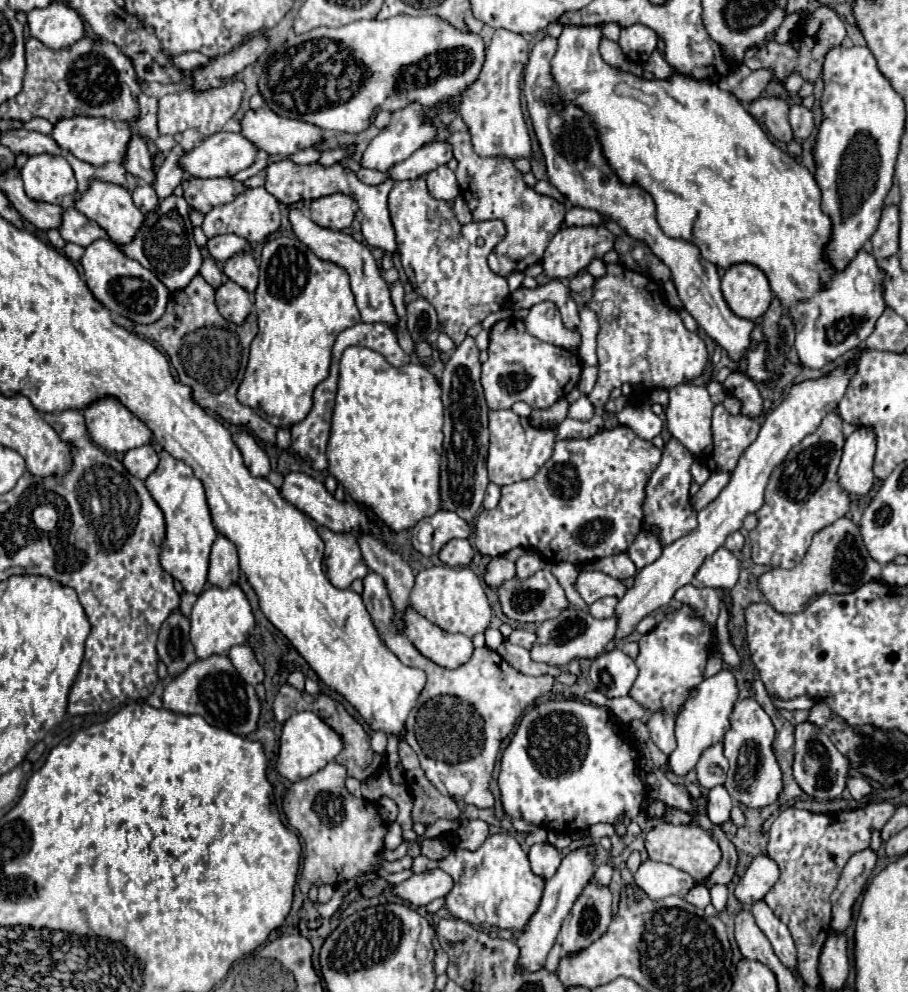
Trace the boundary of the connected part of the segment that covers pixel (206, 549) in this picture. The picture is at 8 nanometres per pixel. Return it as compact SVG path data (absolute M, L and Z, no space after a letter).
M161 451L159 457L161 461L157 469L145 481L145 487L165 515L165 539L161 545L159 561L161 567L173 579L177 579L187 593L199 595L207 585L209 553L219 533L211 523L203 483L193 475L193 469L179 459L173 459L167 451Z

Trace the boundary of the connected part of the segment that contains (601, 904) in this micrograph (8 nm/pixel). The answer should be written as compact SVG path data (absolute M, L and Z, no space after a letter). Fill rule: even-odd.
M591 879L563 921L559 939L565 953L577 953L605 933L613 917L611 903L609 887L599 887Z

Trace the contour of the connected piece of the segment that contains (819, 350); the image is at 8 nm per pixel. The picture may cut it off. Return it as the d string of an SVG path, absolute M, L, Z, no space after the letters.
M565 25L563 33L559 37L559 49L553 57L553 77L555 83L561 89L561 95L565 101L577 103L581 105L587 113L591 113L591 119L595 121L595 127L599 129L599 137L603 137L603 153L609 161L609 165L615 169L615 173L619 175L619 179L623 183L637 183L643 189L647 189L647 193L651 193L651 197L655 199L657 205L657 221L661 225L661 229L669 235L669 237L677 237L677 239L685 239L691 241L699 247L703 259L707 259L709 263L721 267L721 269L729 269L733 265L739 263L749 263L759 267L771 285L773 295L781 301L781 305L789 311L791 321L795 325L795 347L799 353L799 361L805 367L811 369L821 369L831 365L833 361L837 361L839 357L843 357L847 351L853 351L857 347L861 347L865 343L865 339L875 331L875 323L877 319L883 315L885 311L885 273L883 269L877 265L875 257L871 253L867 253L865 249L861 249L855 259L849 261L849 265L845 269L837 269L835 265L831 265L831 261L827 259L825 247L831 241L831 217L825 215L821 211L821 189L815 183L815 177L789 153L781 151L777 145L773 145L769 141L769 137L765 135L765 131L759 127L759 123L745 111L745 105L739 103L735 97L731 97L731 93L723 93L717 83L709 83L709 81L695 81L691 77L683 77L679 73L675 73L669 81L645 81L643 77L635 77L631 73L619 73L619 69L611 69L611 65L607 65L601 57L599 57L599 41L601 41L601 27L577 27L577 25Z

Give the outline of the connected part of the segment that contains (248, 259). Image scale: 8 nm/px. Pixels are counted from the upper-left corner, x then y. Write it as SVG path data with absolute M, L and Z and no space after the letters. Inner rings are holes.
M241 251L241 253L233 255L231 259L227 259L225 267L223 267L223 273L231 281L235 281L243 289L247 289L249 293L253 293L255 287L257 287L259 267L257 267L257 263L255 263L255 259L249 251Z

